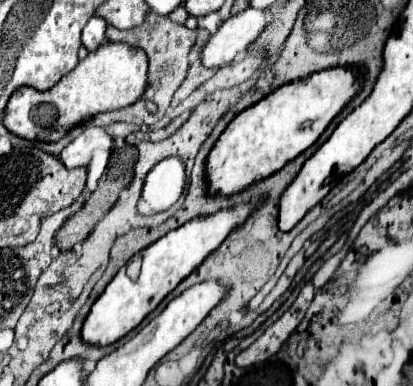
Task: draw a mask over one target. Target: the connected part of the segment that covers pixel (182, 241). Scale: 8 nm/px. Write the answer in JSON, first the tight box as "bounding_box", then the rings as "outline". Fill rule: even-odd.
{"bounding_box":[81,204,255,346],"outline":[[[245,204],[235,210],[221,210],[207,218],[197,218],[187,224],[183,224],[177,230],[171,230],[145,250],[137,252],[119,272],[117,276],[107,284],[105,292],[97,298],[97,302],[91,306],[83,328],[81,328],[81,340],[91,346],[109,346],[129,334],[133,328],[137,328],[143,318],[153,312],[159,302],[175,290],[175,286],[191,274],[207,256],[209,252],[217,250],[217,246],[225,240],[225,236],[239,226],[255,208],[255,204]]]}

